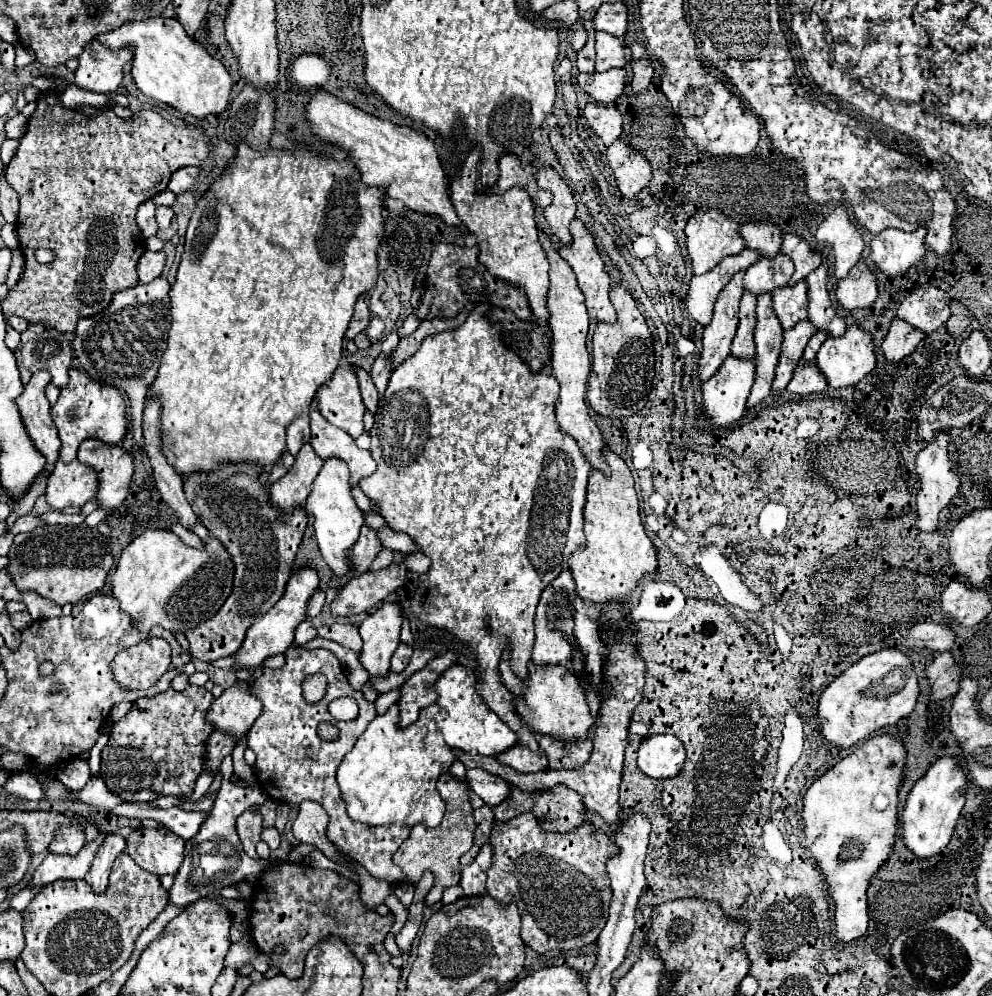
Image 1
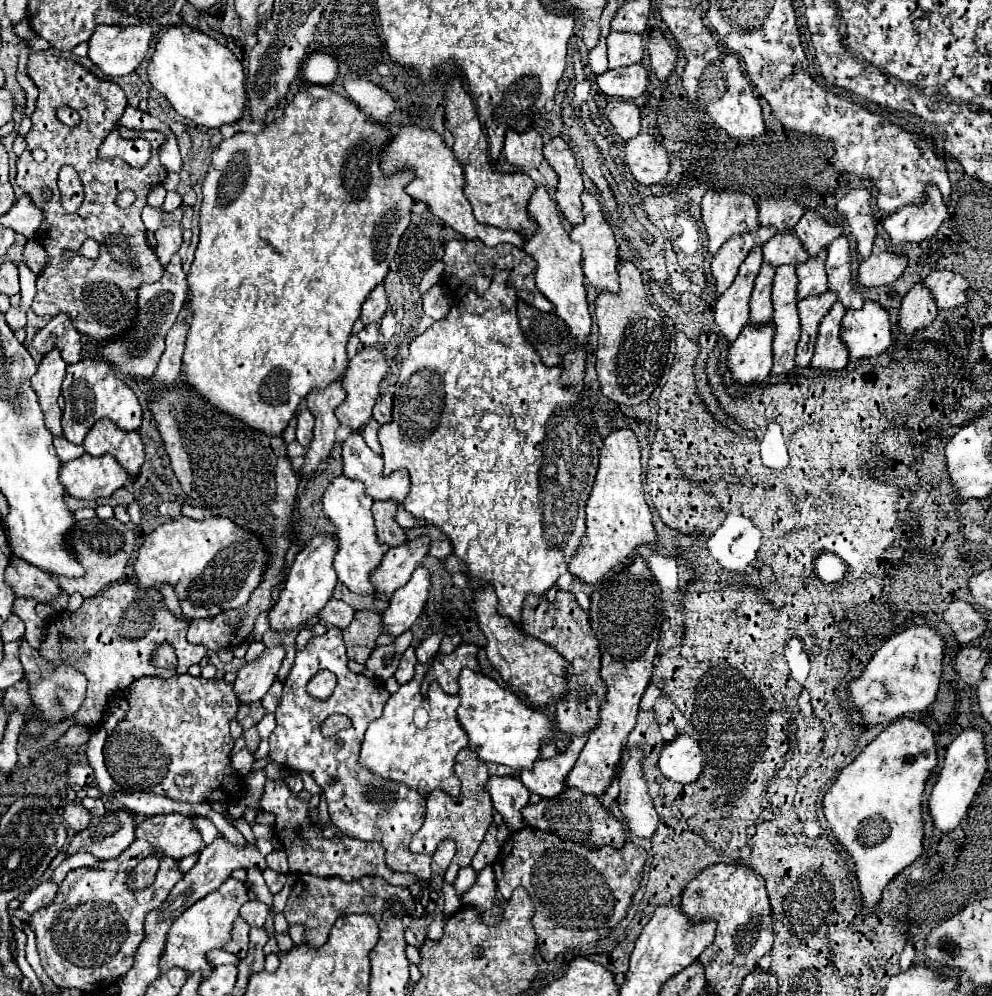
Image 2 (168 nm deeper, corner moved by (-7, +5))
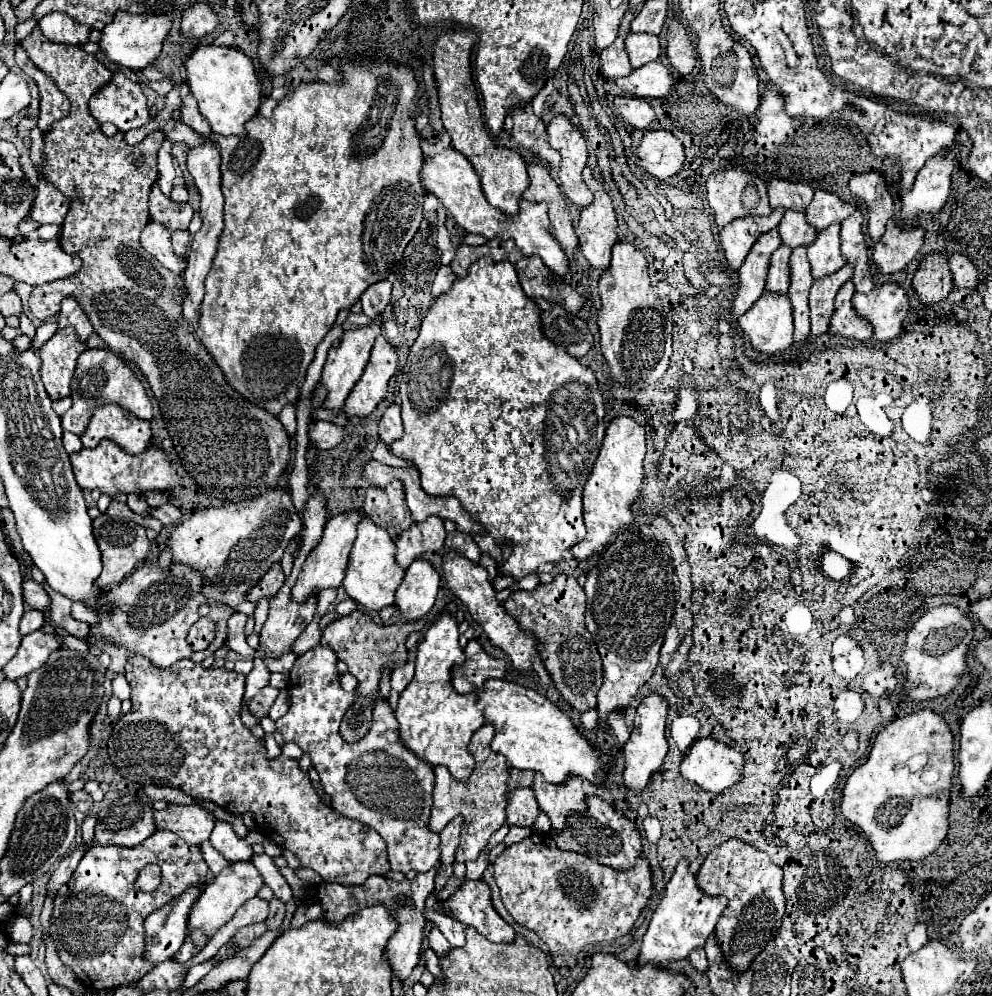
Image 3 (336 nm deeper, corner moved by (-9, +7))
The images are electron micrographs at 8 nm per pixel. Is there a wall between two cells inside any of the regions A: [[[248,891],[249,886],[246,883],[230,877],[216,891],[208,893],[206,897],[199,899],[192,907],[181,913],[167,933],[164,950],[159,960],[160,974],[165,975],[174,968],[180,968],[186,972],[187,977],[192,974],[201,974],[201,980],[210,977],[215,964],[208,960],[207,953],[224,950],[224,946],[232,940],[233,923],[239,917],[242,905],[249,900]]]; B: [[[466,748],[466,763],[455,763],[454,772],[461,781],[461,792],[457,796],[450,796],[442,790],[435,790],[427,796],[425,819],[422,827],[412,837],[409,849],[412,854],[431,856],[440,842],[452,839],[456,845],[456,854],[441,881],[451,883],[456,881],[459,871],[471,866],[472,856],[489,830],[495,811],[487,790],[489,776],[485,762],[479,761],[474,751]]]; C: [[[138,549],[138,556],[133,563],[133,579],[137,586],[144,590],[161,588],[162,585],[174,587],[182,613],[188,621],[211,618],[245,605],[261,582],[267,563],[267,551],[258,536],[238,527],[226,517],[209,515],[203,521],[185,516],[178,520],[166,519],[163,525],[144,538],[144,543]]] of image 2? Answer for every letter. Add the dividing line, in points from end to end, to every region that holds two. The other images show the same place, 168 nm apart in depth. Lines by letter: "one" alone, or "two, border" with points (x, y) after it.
A: one
B: one
C: one

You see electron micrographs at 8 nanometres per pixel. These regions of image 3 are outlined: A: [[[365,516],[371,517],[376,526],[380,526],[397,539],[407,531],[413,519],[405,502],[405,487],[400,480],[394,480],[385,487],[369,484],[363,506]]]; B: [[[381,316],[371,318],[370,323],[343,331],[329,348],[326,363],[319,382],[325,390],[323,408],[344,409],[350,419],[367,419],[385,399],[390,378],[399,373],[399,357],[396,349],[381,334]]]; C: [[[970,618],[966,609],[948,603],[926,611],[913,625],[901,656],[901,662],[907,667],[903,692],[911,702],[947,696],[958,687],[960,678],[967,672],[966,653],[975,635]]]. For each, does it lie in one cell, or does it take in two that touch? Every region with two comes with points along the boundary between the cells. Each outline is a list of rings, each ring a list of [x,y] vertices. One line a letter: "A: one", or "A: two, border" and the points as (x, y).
A: one
B: two, border (380, 333), (374, 339), (369, 359), (355, 385), (347, 394), (343, 408)
C: one

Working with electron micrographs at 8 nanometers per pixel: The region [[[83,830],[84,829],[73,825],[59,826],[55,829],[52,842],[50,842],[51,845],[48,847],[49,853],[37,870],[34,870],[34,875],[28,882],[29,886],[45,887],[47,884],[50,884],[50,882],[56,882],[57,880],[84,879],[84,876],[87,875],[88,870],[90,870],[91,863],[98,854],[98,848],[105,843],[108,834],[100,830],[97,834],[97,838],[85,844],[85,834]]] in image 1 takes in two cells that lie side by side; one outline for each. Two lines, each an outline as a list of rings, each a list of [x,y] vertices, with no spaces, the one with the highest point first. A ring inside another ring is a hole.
[[[59,826],[55,829],[55,833],[48,847],[51,854],[70,854],[74,855],[81,850],[85,844],[84,829],[77,826]]]
[[[100,830],[97,838],[84,844],[74,855],[48,853],[37,870],[34,870],[34,875],[28,882],[29,886],[45,887],[57,880],[84,879],[98,854],[98,848],[105,843],[107,836],[107,832]]]

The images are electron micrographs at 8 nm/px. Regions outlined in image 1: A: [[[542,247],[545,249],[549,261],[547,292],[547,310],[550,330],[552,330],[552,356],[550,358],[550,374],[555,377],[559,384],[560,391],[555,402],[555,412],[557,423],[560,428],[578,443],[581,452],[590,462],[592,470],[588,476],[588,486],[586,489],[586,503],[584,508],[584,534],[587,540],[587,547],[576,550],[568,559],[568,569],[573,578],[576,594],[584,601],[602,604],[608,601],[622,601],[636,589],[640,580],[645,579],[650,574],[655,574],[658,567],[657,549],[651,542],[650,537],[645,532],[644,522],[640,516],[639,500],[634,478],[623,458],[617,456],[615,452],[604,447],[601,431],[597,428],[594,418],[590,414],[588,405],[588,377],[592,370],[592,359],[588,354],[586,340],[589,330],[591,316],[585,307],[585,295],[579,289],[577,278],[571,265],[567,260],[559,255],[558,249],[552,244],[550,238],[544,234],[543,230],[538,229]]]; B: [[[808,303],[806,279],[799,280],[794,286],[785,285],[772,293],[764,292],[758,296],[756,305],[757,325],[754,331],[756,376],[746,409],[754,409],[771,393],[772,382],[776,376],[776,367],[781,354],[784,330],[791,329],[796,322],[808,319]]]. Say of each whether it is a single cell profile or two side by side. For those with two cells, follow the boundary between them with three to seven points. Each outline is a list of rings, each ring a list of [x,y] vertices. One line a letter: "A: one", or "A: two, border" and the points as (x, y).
A: two, border (604, 447), (602, 453), (609, 471), (604, 472), (598, 468), (592, 469)
B: two, border (772, 293), (772, 307), (784, 329)

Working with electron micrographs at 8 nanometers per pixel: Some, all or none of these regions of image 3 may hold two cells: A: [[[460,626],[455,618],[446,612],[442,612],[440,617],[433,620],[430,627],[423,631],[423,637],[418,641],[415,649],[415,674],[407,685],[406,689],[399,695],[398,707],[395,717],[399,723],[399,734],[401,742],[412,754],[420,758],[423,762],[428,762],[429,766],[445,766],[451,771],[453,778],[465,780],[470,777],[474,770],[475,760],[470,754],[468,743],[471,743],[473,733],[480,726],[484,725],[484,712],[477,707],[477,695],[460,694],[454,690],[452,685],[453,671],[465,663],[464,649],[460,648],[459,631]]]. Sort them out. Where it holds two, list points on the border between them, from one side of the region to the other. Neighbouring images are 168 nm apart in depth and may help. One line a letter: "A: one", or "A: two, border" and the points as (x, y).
A: one

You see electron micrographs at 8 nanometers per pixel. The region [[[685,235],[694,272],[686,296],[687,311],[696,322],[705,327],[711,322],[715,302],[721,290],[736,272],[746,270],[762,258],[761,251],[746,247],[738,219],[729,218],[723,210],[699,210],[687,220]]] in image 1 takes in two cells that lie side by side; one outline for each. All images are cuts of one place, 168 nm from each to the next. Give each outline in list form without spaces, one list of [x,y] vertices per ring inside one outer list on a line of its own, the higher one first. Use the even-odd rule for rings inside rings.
[[[699,210],[693,214],[685,225],[687,236],[687,250],[691,258],[694,275],[701,275],[711,270],[719,261],[727,256],[739,254],[746,247],[740,233],[738,219],[729,218],[723,210]]]
[[[745,247],[739,254],[721,259],[707,273],[693,275],[686,296],[688,314],[702,326],[707,326],[711,322],[715,302],[721,290],[736,272],[746,270],[759,258],[762,258],[760,250]]]

